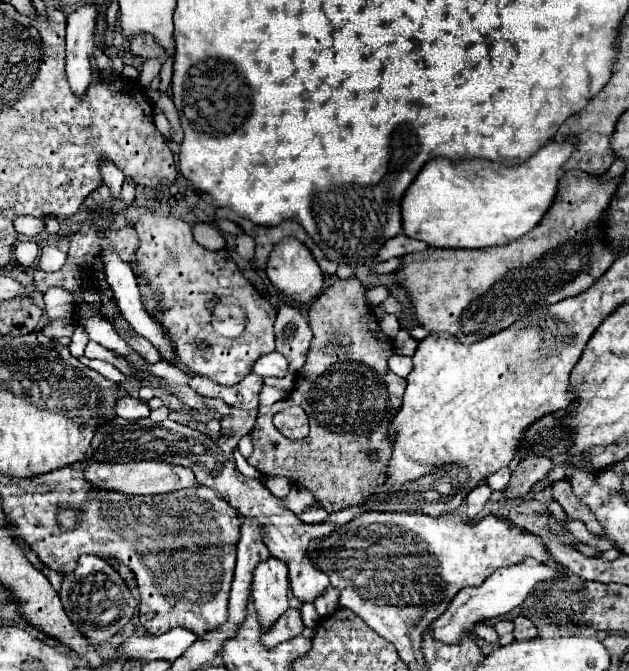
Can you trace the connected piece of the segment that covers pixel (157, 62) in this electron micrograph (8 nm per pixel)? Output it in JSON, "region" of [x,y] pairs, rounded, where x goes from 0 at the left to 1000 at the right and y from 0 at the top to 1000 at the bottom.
{"region":[[[237,86],[227,94],[226,107],[221,112],[221,125],[235,130],[240,121],[253,110],[256,104],[256,88]]]}

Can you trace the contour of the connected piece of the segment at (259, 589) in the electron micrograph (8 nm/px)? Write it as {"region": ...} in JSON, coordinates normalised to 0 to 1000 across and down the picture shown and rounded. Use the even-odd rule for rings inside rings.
{"region":[[[434,829],[412,838],[402,849],[399,882],[405,909],[412,909],[412,927],[418,927],[418,936],[431,936],[434,927],[459,906],[456,841]]]}

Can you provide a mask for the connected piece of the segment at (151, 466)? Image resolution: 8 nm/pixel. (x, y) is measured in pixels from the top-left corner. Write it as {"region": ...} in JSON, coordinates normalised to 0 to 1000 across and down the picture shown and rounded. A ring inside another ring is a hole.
{"region":[[[218,686],[218,689],[129,689],[132,703],[141,718],[148,718],[157,727],[180,727],[199,736],[266,736],[266,733],[281,733],[291,727],[310,727],[316,724],[310,706],[297,694],[281,694],[269,692],[259,686]]]}

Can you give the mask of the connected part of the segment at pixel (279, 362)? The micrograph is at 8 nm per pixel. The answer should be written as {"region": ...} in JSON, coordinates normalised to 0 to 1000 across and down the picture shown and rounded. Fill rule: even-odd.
{"region":[[[428,525],[405,539],[402,554],[412,560],[453,560],[456,557],[456,534],[444,525]]]}

